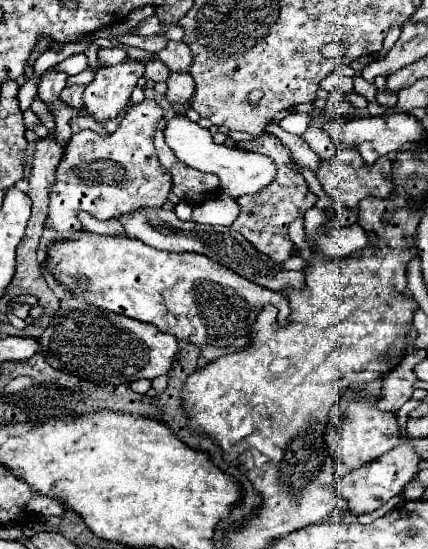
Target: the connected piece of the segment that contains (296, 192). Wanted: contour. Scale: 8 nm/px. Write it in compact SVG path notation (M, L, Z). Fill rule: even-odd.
M263 133L257 139L251 139L251 141L239 141L235 147L243 147L247 151L267 155L269 159L273 159L273 163L277 167L277 175L267 187L263 187L263 191L257 191L257 193L251 193L251 195L241 195L237 199L241 213L235 219L235 223L231 223L231 229L241 233L255 249L259 249L259 253L267 255L275 263L281 263L281 261L285 261L293 255L293 243L287 235L289 225L297 217L303 217L305 215L305 203L315 203L317 197L307 189L303 175L295 173L289 167L291 151L287 151L287 147L283 147L283 143L277 137Z

